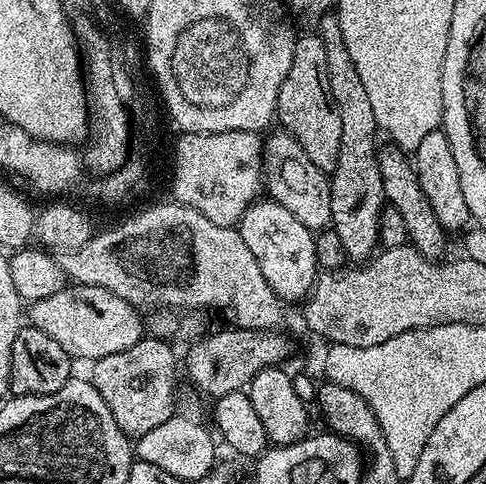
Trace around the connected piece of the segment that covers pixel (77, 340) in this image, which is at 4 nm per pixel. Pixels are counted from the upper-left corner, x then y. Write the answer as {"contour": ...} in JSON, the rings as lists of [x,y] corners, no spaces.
{"contour":[[[86,284],[66,286],[59,294],[51,294],[51,298],[32,301],[27,308],[27,320],[32,327],[51,334],[74,361],[86,362],[107,358],[107,354],[119,354],[119,350],[131,350],[135,342],[143,339],[141,316],[138,309],[111,294],[111,290]]]}

